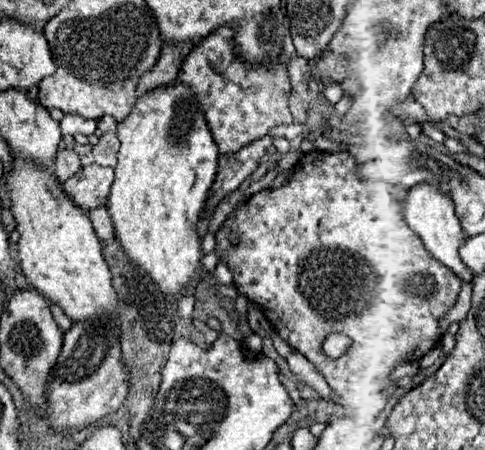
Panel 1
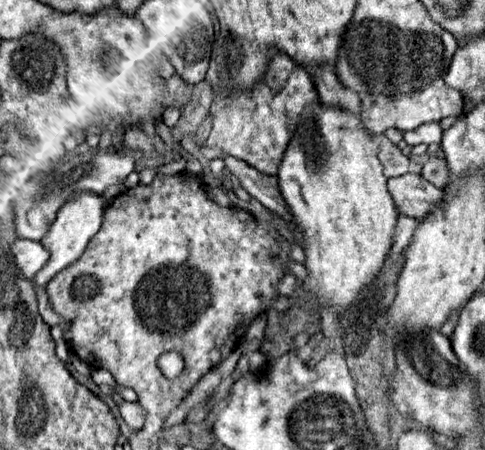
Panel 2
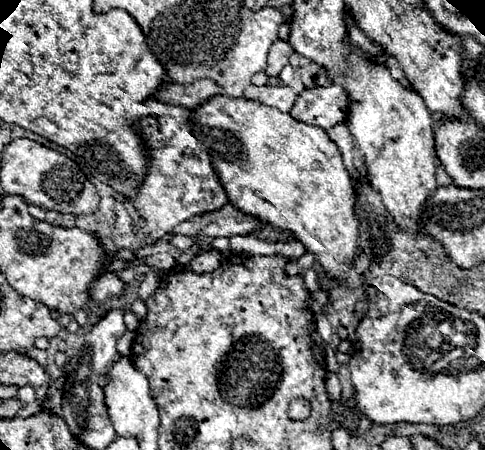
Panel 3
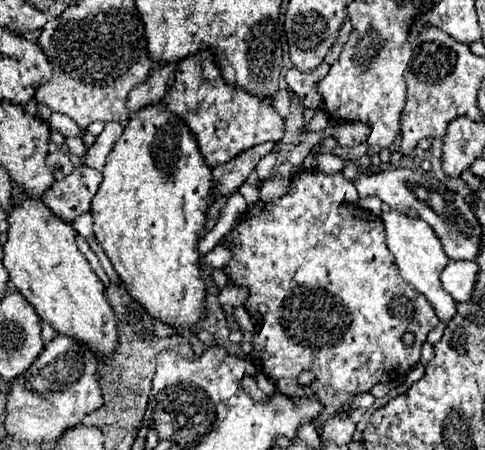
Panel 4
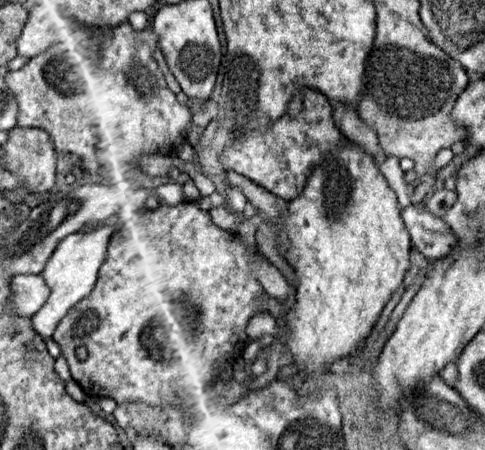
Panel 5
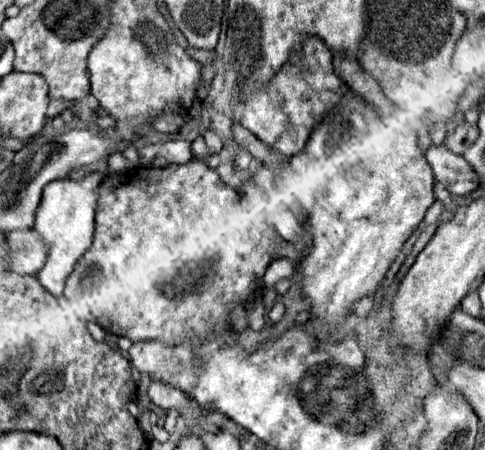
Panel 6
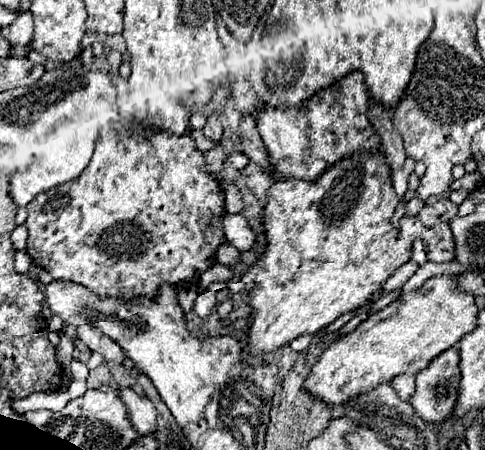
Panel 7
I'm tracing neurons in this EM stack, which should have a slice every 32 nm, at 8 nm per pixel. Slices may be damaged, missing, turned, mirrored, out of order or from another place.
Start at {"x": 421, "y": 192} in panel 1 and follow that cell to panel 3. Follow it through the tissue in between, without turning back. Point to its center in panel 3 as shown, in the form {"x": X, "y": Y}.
{"x": 133, "y": 410}

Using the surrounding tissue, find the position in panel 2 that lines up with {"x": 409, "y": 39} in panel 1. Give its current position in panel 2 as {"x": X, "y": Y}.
{"x": 78, "y": 60}

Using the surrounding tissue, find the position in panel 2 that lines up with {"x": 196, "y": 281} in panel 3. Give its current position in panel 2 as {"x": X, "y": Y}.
{"x": 201, "y": 201}

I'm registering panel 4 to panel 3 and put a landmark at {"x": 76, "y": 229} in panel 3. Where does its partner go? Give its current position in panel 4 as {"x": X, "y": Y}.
{"x": 332, "y": 70}

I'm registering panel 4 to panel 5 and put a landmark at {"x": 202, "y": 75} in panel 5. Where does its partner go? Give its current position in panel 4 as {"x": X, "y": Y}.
{"x": 303, "y": 45}

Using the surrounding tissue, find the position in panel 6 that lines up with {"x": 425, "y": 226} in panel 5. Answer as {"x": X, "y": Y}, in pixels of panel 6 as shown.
{"x": 449, "y": 164}

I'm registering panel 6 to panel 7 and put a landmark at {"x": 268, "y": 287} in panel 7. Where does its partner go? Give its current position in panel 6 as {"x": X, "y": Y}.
{"x": 310, "y": 273}

